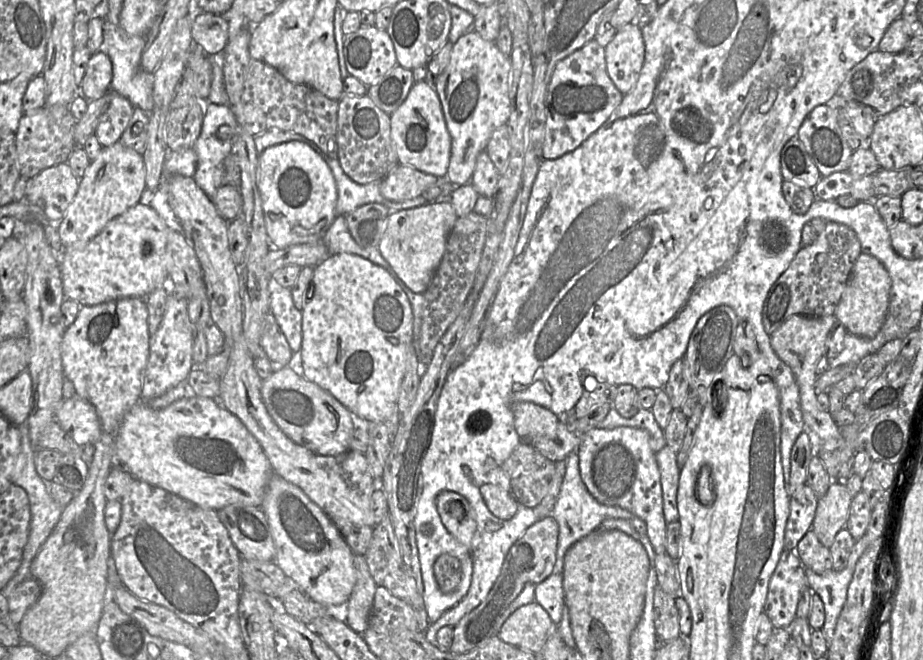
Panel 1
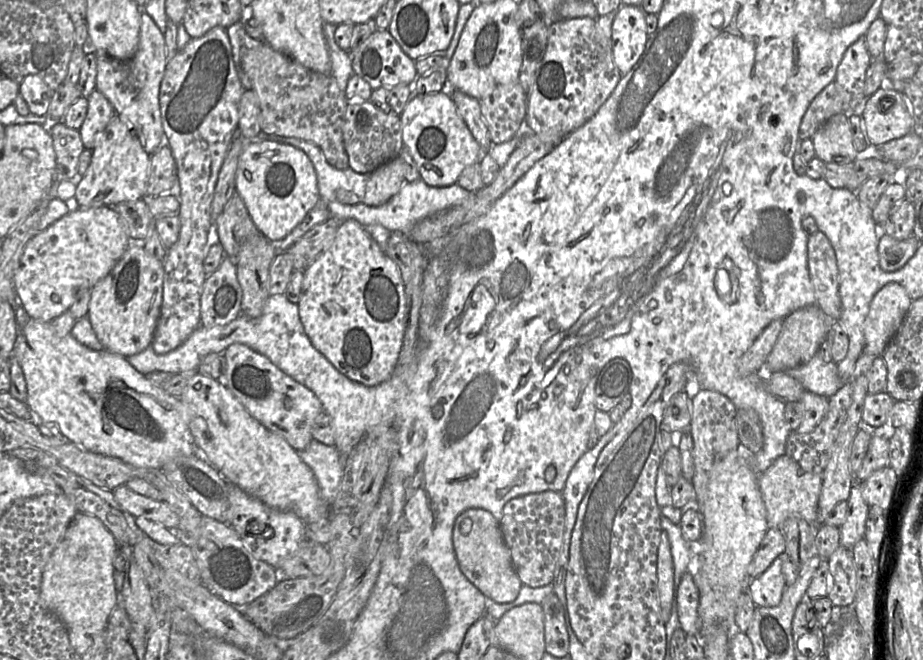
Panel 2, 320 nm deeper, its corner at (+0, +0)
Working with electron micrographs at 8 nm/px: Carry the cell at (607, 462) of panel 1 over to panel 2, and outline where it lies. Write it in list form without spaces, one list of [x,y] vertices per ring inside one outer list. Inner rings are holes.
[[[686,572],[681,578],[677,591],[678,619],[685,634],[698,635],[700,629],[698,606],[699,591],[692,572]]]

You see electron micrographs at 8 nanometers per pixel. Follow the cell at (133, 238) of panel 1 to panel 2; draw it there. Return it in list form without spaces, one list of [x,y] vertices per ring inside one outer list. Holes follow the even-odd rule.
[[[116,205],[78,208],[69,211],[45,230],[35,234],[24,246],[19,265],[13,275],[13,285],[20,305],[27,315],[39,322],[50,322],[66,312],[80,289],[92,289],[105,277],[129,247],[127,228],[114,209]]]

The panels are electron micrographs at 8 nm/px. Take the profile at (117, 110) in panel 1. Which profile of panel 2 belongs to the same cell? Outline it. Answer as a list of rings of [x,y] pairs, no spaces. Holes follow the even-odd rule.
[[[97,89],[93,90],[87,100],[87,114],[79,129],[79,133],[84,148],[92,150],[97,135],[104,130],[115,115],[115,111],[107,98]]]

